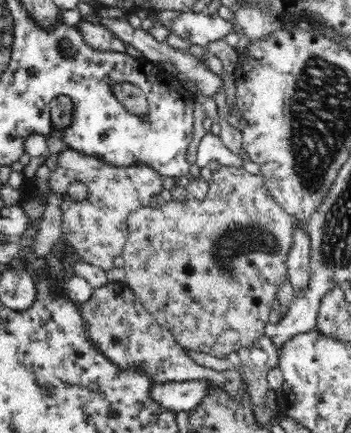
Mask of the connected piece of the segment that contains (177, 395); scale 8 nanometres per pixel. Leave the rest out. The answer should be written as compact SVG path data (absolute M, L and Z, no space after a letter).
M206 380L172 382L153 385L151 396L154 401L174 412L194 409L216 386Z

